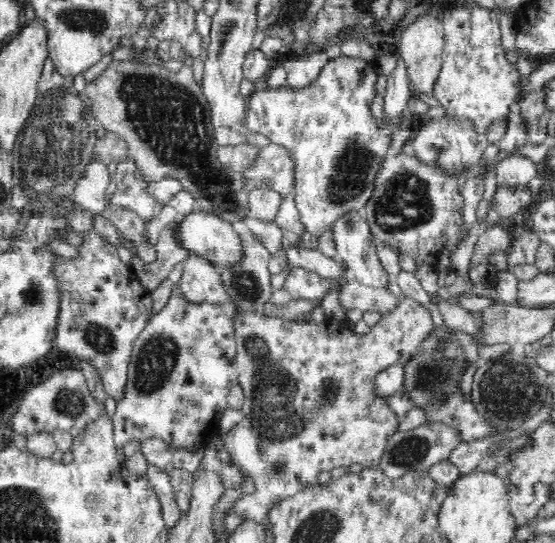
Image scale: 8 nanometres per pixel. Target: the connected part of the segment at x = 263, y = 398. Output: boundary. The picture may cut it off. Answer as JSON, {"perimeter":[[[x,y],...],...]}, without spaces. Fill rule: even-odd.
{"perimeter":[[[336,291],[336,297],[332,295],[324,295],[321,301],[321,306],[324,310],[325,316],[328,317],[328,321],[324,321],[321,324],[316,325],[308,322],[308,329],[280,329],[278,327],[278,319],[274,317],[264,316],[264,314],[244,314],[244,313],[234,313],[232,317],[233,328],[235,329],[235,344],[242,343],[242,347],[237,347],[237,354],[235,363],[237,365],[237,371],[239,373],[237,383],[242,386],[244,392],[244,401],[242,407],[242,413],[244,413],[244,418],[239,421],[231,430],[226,434],[220,436],[220,440],[224,445],[224,448],[232,459],[232,464],[237,466],[244,474],[250,475],[252,481],[256,483],[255,489],[258,489],[252,497],[256,499],[258,505],[264,505],[264,507],[242,507],[238,509],[238,513],[234,517],[230,517],[230,527],[238,527],[238,519],[256,519],[256,521],[261,521],[266,517],[266,511],[268,507],[274,503],[274,499],[283,499],[284,497],[292,497],[303,491],[306,486],[310,486],[317,483],[318,474],[322,471],[331,471],[335,467],[344,466],[355,466],[356,468],[370,467],[380,464],[380,459],[386,451],[388,445],[388,439],[398,432],[398,422],[400,417],[394,415],[391,409],[387,406],[387,400],[378,397],[372,389],[371,379],[376,372],[381,369],[388,367],[389,365],[398,363],[400,361],[407,361],[417,352],[417,348],[424,341],[427,333],[434,327],[430,312],[426,307],[422,307],[416,299],[410,299],[410,297],[405,296],[399,301],[398,307],[392,312],[386,312],[383,314],[382,319],[371,327],[370,332],[367,334],[356,334],[354,331],[336,331],[336,323],[346,318],[346,313],[349,311],[344,309],[340,303],[338,303],[338,293]]]}

